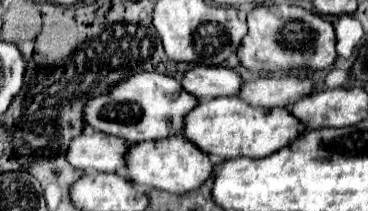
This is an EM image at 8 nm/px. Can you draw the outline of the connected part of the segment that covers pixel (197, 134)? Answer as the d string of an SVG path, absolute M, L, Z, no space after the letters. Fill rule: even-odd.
M218 96L216 100L206 100L196 104L196 108L192 108L186 118L184 118L184 128L182 134L196 144L196 148L200 148L204 154L210 156L214 165L221 164L224 160L232 158L264 158L270 156L272 152L280 150L282 146L286 146L290 140L294 140L296 136L300 136L304 130L300 126L300 122L288 112L288 108L256 108L246 104L244 100L240 100L238 96Z

